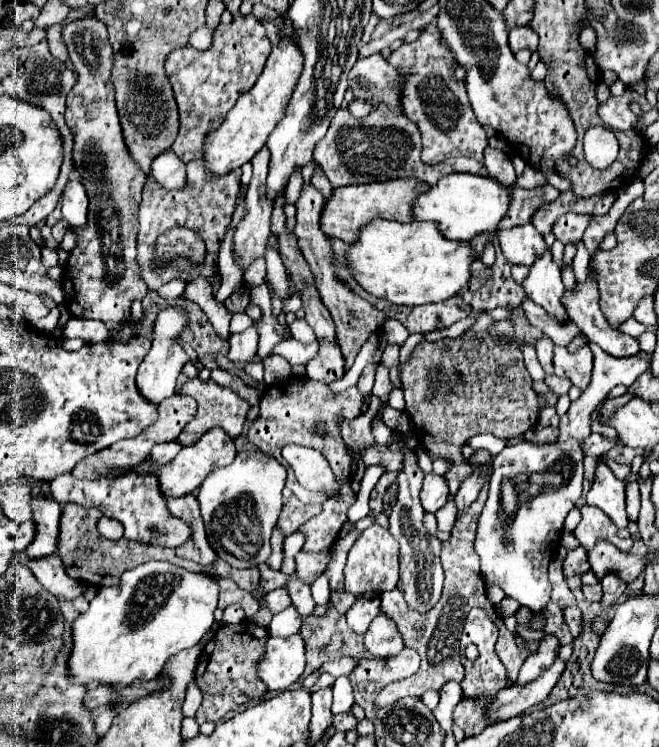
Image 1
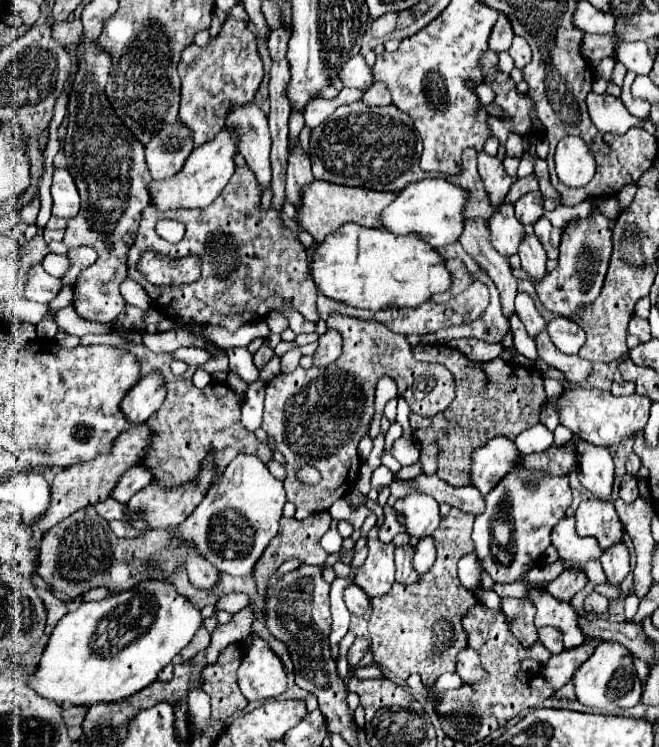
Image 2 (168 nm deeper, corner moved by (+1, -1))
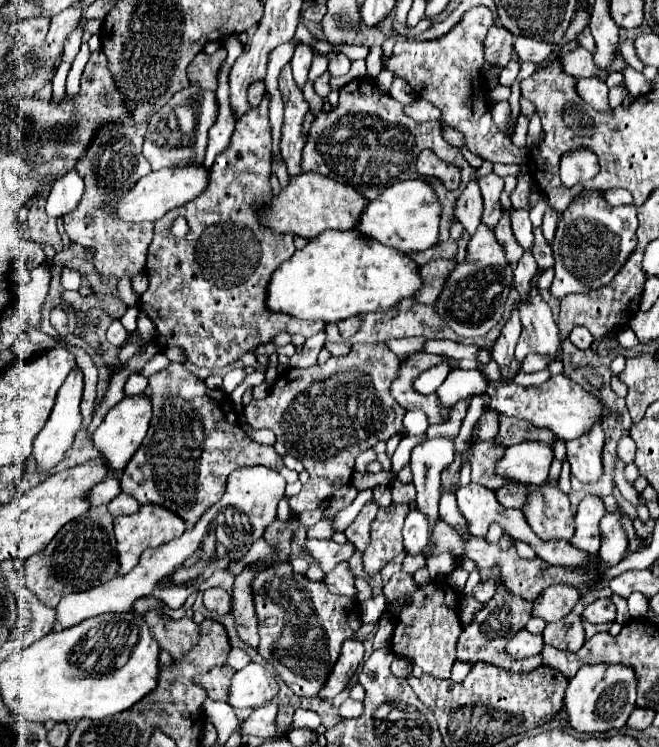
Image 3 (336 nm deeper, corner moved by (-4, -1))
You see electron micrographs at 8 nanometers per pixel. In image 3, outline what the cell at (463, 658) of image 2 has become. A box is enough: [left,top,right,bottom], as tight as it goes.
[458,586,542,673]

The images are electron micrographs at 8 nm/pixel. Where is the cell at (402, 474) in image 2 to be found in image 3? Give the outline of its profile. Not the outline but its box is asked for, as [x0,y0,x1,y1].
[351,471,394,490]

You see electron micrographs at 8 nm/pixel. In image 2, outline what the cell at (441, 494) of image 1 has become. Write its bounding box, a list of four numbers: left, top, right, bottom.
[393,494,441,540]

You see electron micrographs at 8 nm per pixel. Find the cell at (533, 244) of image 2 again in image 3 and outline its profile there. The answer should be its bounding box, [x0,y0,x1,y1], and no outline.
[512,210,534,250]

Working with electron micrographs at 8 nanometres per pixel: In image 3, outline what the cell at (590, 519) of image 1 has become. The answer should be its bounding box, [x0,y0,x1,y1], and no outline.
[572,496,606,554]

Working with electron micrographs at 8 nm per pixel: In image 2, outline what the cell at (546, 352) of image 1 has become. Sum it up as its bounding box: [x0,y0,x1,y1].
[515,292,547,338]

